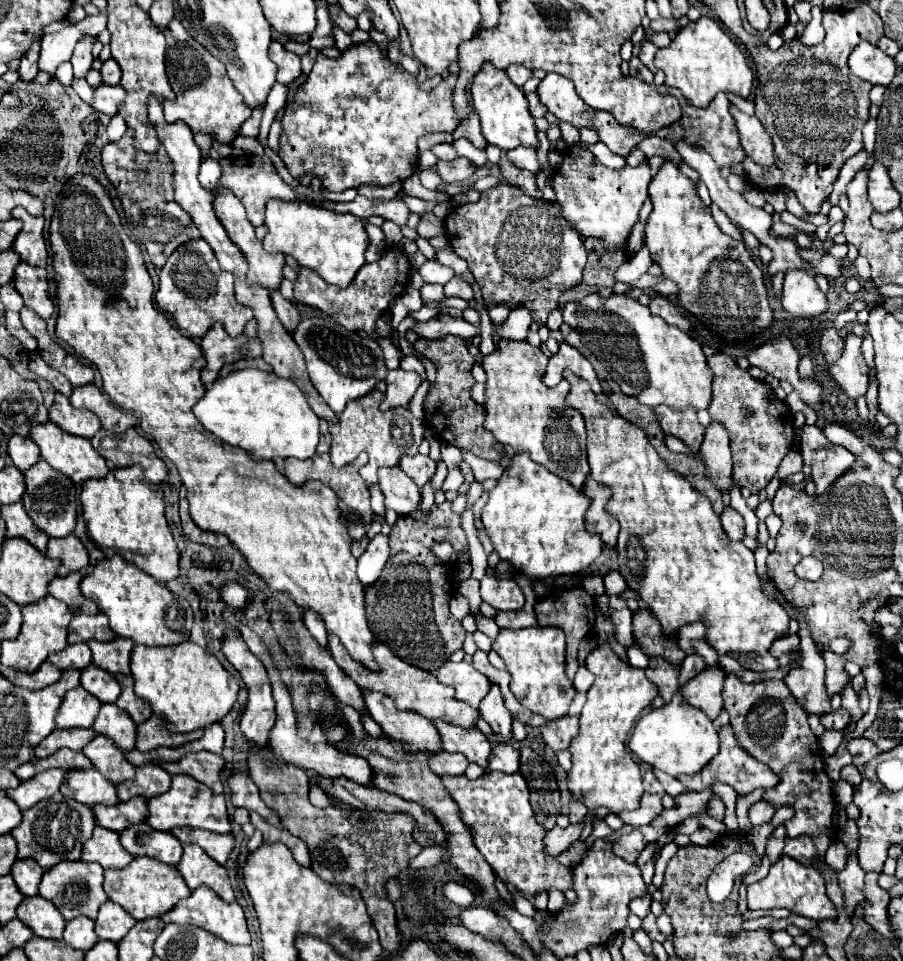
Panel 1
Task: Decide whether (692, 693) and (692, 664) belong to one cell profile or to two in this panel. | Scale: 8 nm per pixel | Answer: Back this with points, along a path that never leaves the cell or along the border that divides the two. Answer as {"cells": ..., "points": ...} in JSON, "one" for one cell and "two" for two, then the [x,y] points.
{"cells":"two","points":[[707,667],[700,674],[696,674],[694,678],[690,678],[680,688],[680,694],[688,704],[703,710],[706,716],[713,721]]}

